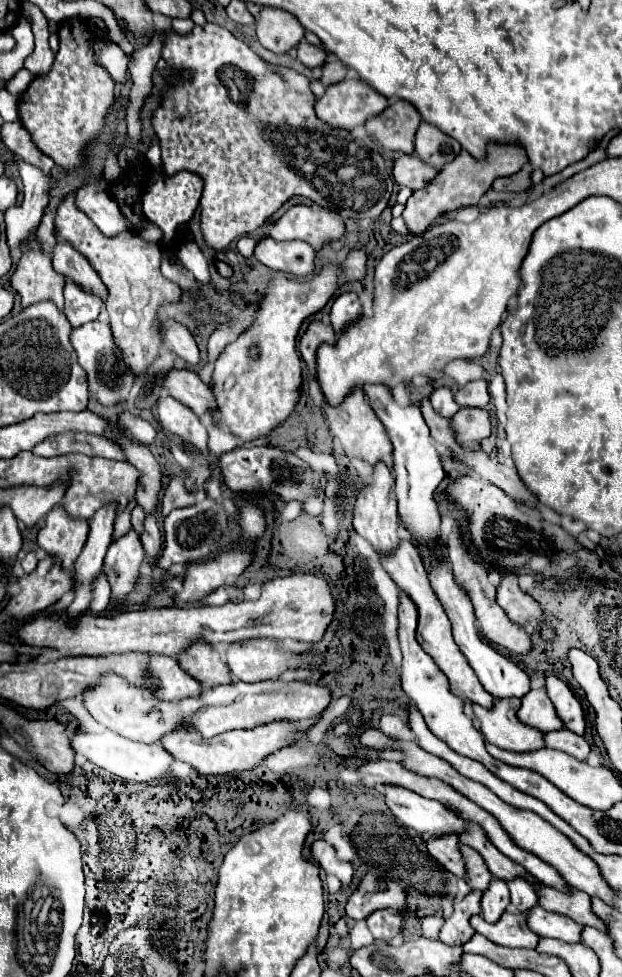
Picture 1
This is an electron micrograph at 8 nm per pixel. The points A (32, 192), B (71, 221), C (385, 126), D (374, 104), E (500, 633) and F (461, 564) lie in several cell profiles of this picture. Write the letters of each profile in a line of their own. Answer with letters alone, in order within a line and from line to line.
A
B
C
D
E F

